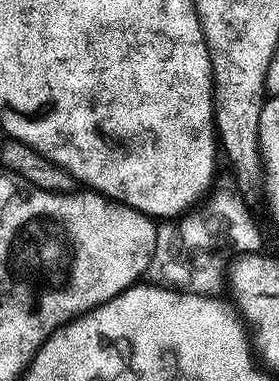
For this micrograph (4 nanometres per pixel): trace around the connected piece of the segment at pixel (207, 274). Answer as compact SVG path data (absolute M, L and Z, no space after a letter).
M232 187L216 188L204 197L202 208L194 207L176 218L158 223L161 225L153 240L153 253L147 256L150 285L171 288L175 292L190 292L196 296L212 296L220 293L220 288L222 291L230 257L262 251L261 228L253 221L245 205L246 197Z

